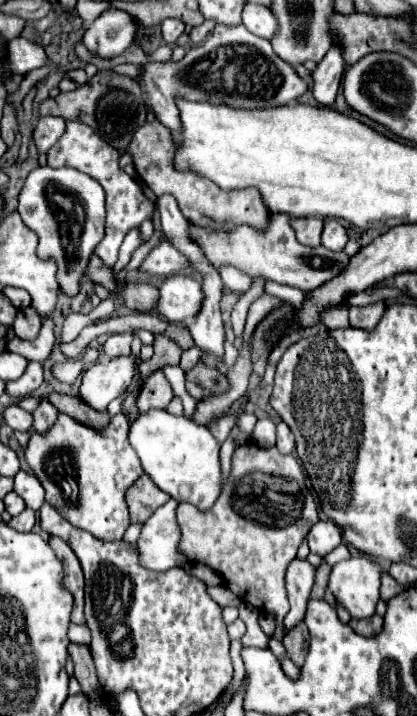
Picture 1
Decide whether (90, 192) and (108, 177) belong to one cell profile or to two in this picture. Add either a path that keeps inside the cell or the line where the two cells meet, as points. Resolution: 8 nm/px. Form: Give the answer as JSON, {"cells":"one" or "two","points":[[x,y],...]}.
{"cells":"two","points":[[48,165],[52,168],[77,168],[80,172],[84,172],[84,174],[88,174],[88,176],[97,180],[104,189],[105,236],[96,247]]}

